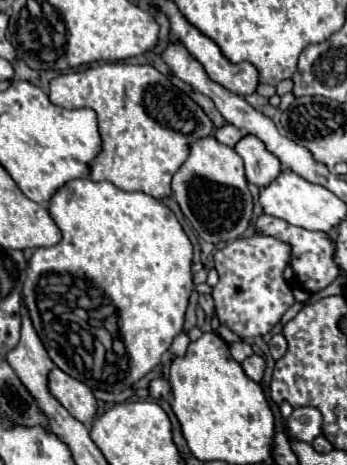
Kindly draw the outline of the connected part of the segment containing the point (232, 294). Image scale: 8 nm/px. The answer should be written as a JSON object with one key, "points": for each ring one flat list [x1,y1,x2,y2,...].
{"points":[[251,236,251,238,243,238,243,240,233,240,223,250,219,250,215,254,215,270,219,272,219,282,211,294,215,300,215,310,217,310,219,320,243,338,263,336,269,330,273,330,273,326,281,320,281,316,287,312,287,308,295,302,291,288,283,280,283,268,287,268,287,264,289,264,287,244,283,244,271,236]]}

